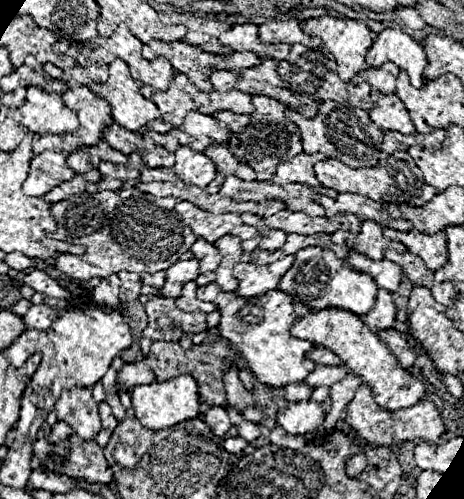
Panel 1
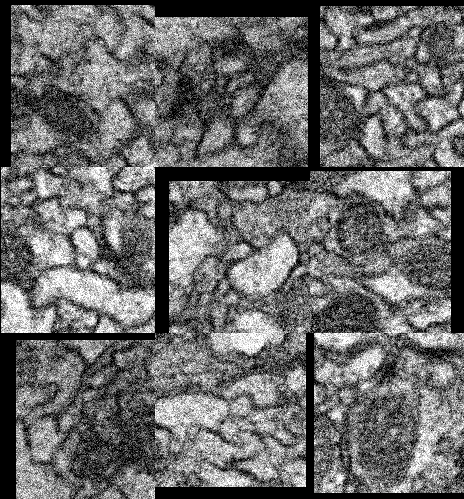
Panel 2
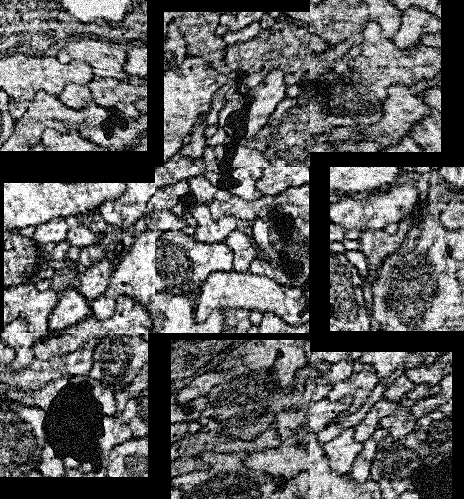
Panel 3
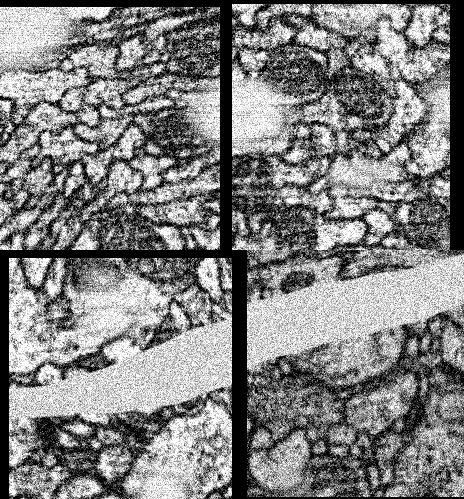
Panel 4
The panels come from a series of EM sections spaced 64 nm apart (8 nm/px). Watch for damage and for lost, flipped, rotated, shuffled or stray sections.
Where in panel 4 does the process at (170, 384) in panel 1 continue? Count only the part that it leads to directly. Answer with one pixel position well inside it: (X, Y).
(278, 470)

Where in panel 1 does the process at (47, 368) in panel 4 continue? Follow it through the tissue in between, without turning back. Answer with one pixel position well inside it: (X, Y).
(16, 260)

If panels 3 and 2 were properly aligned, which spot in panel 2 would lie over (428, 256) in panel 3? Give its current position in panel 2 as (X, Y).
(400, 408)

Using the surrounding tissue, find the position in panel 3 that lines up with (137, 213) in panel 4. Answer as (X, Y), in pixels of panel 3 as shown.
(7, 398)

